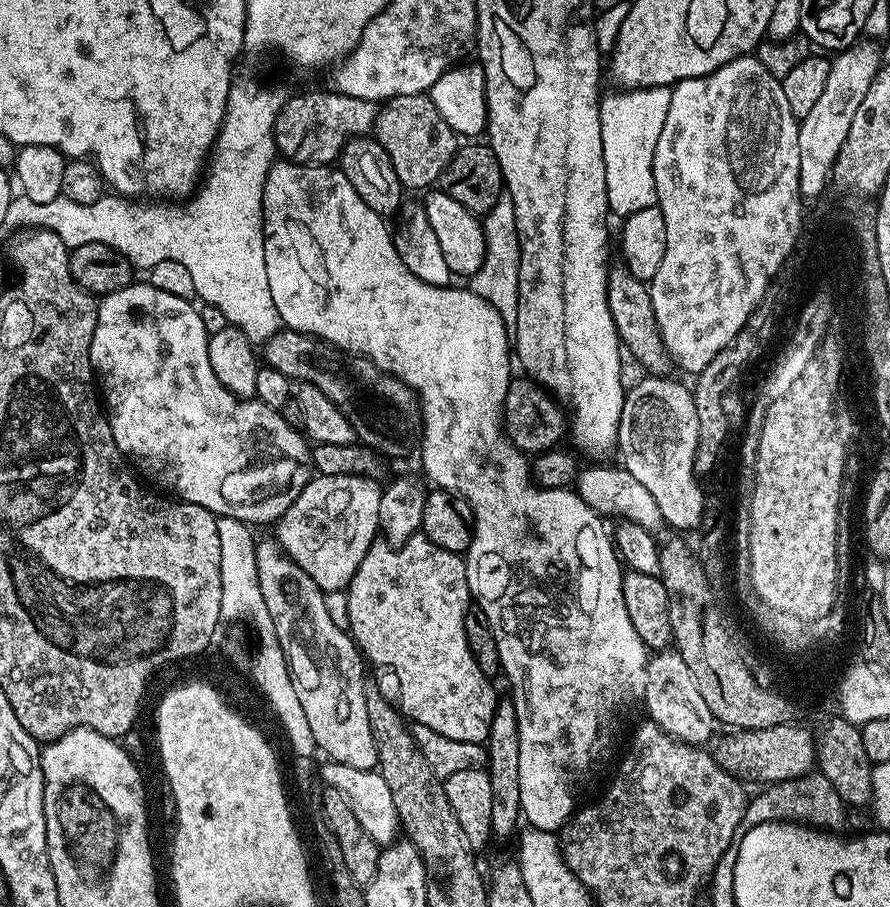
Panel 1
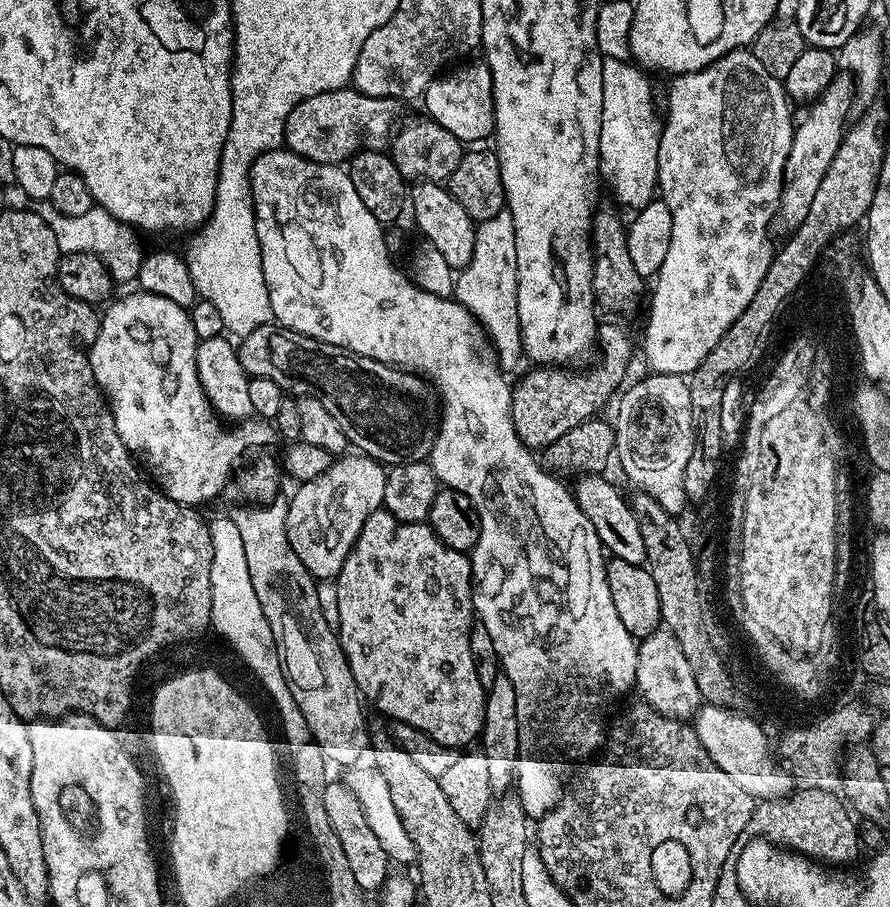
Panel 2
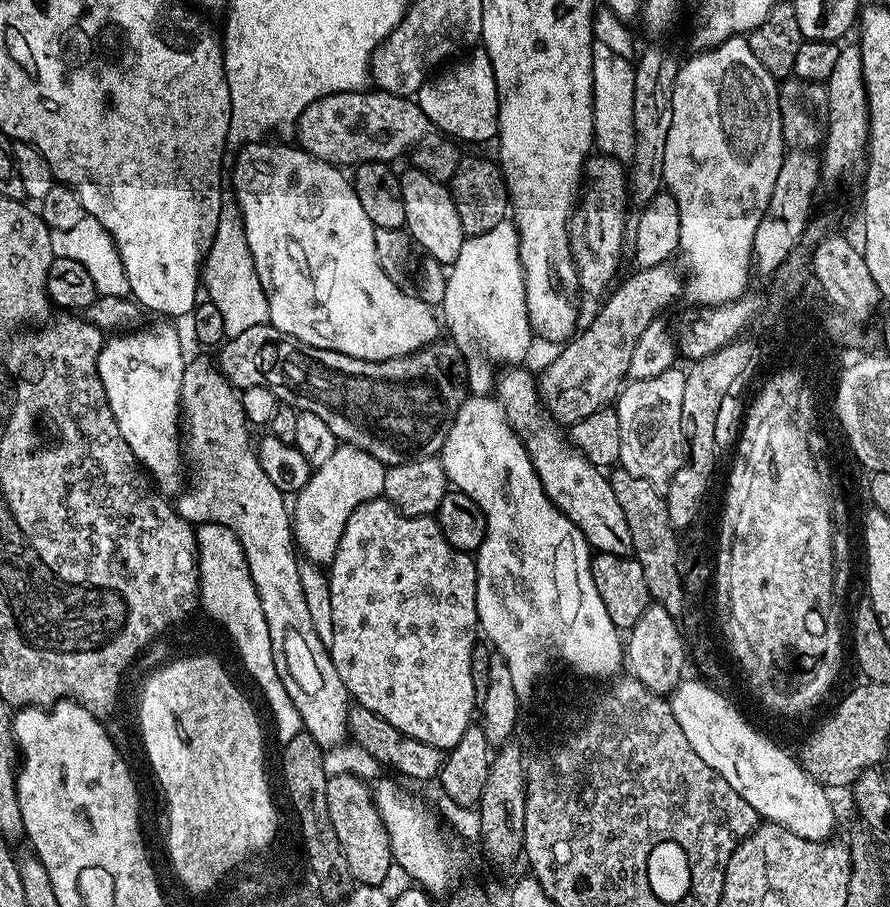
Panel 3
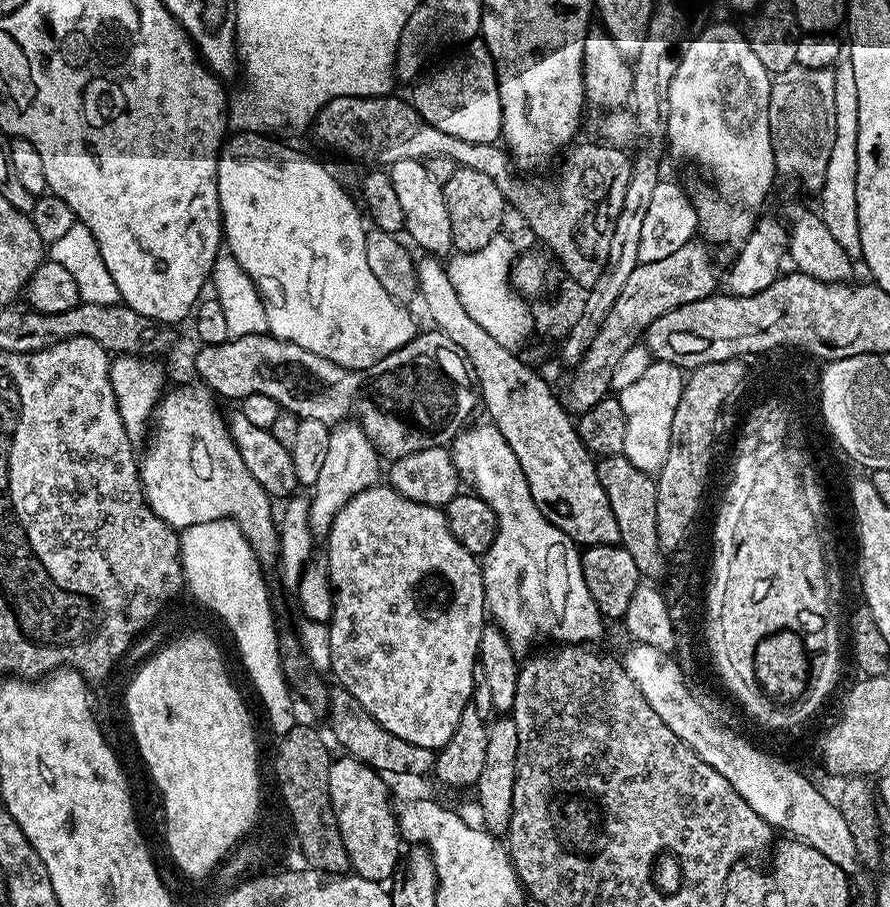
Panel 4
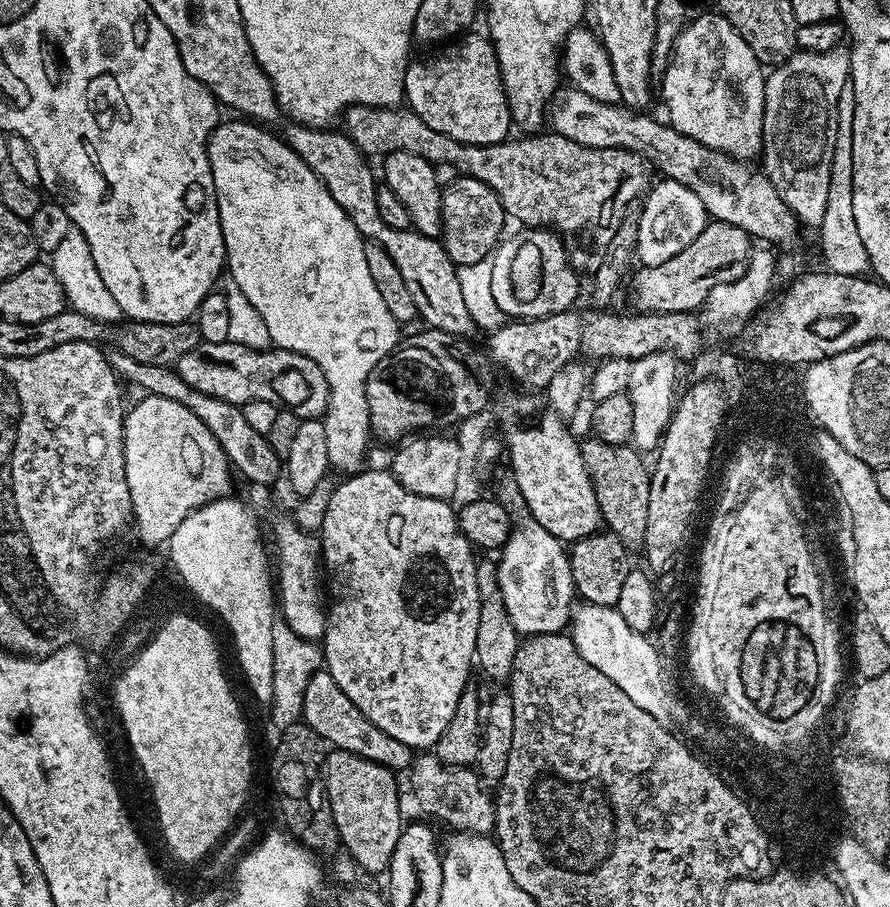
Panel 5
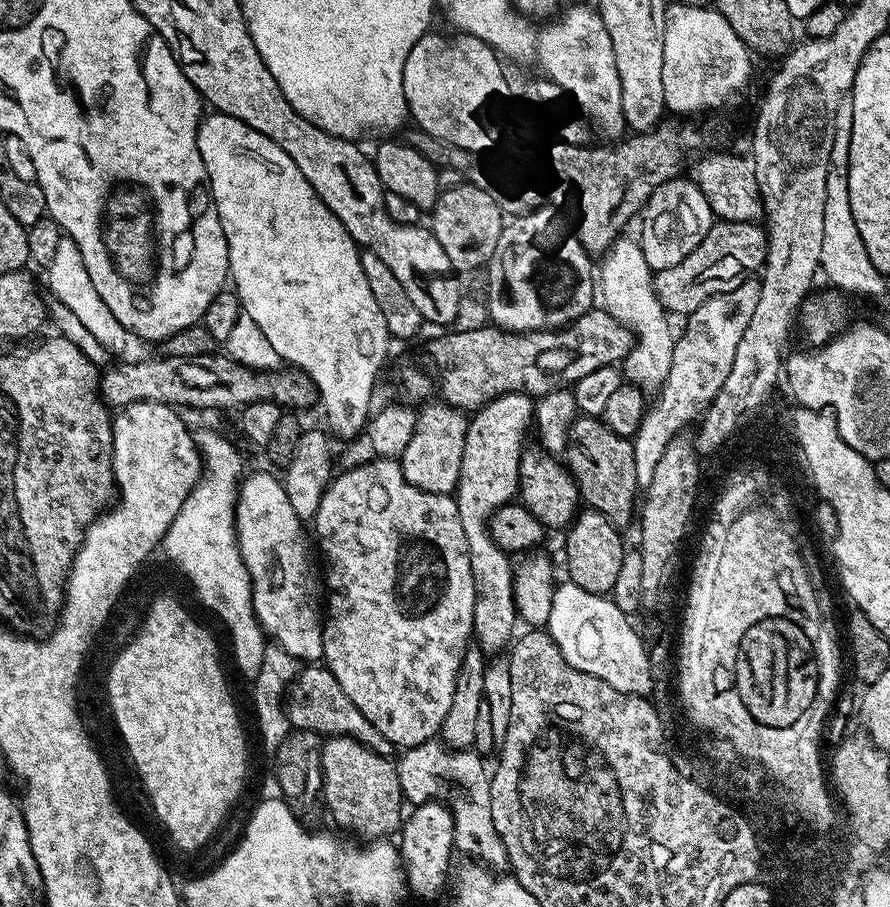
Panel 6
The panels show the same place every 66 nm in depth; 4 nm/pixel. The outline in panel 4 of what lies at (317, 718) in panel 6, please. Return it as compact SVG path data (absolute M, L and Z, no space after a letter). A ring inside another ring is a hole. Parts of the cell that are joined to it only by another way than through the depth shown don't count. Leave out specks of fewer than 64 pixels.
M333 687L327 693L328 724L332 727L332 736L344 747L347 755L355 760L368 764L376 772L392 776L424 776L433 771L436 763L436 752L426 746L414 746L414 742L406 742L406 738L398 738L398 734L390 734L386 726L382 726L369 712L344 688Z

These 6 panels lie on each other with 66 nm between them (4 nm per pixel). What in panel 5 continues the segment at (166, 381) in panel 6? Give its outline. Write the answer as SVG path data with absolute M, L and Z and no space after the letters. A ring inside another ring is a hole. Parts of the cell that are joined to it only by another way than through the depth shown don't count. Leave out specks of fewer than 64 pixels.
M201 342L190 354L182 354L174 369L194 390L222 398L231 404L261 400L274 402L281 409L293 411L305 420L323 417L328 411L328 383L324 371L310 358L285 348L269 346L263 350L241 344L206 344Z

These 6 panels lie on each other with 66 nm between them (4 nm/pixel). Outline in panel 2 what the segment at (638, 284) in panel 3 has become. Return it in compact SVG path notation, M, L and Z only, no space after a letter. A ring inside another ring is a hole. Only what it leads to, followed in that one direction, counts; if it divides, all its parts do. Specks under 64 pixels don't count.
M601 323L598 328L598 352L600 361L593 368L572 372L568 366L532 366L517 384L511 385L512 417L514 430L524 445L533 450L542 450L550 442L562 438L582 422L593 419L596 412L612 395L621 391L620 383L628 372L632 360L632 340L623 328L623 323Z

